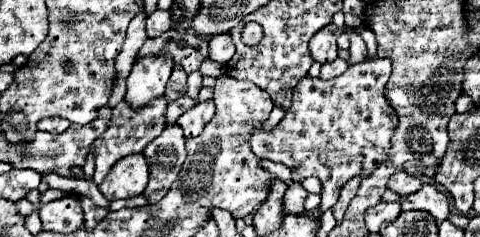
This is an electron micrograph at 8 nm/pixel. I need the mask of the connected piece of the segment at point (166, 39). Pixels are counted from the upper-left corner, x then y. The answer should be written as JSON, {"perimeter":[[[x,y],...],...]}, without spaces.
{"perimeter":[[[170,29],[156,39],[148,39],[140,49],[140,55],[170,53],[176,65],[182,65],[186,73],[198,71],[202,61],[208,59],[208,41],[200,35],[186,33],[180,29]]]}

